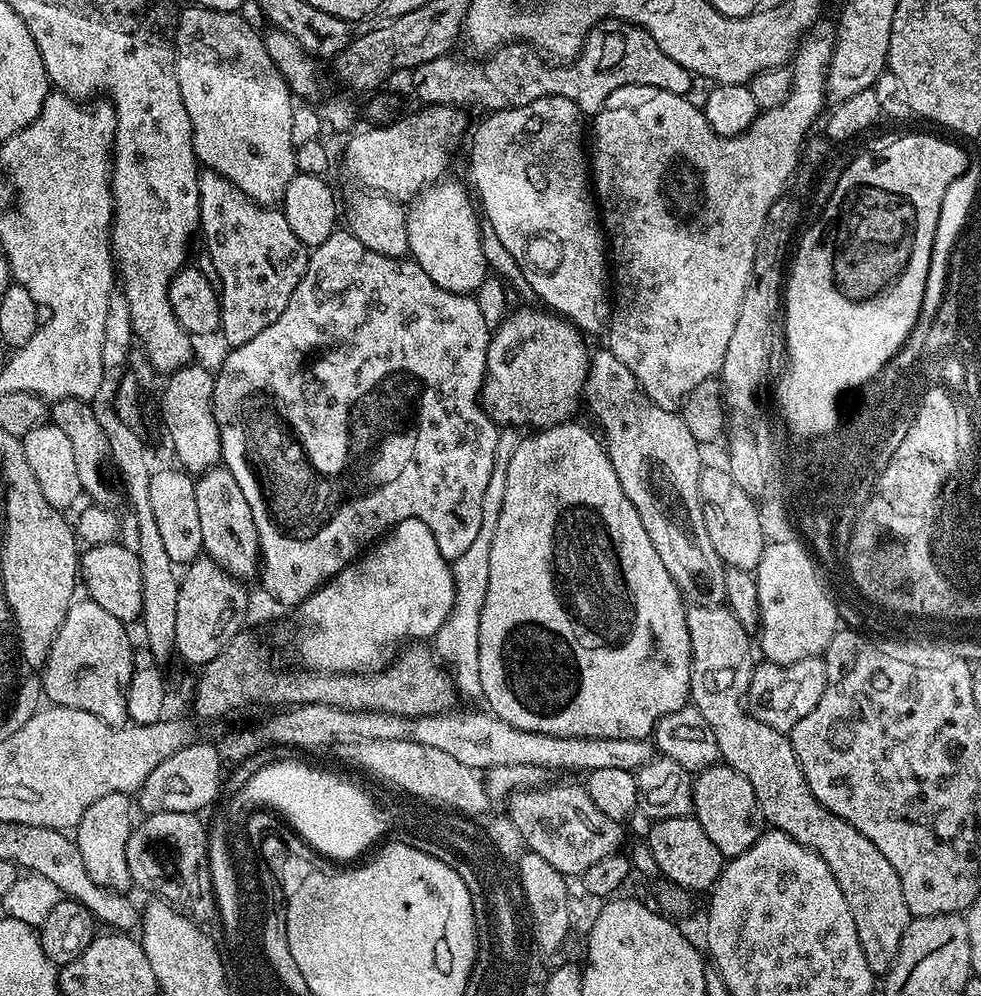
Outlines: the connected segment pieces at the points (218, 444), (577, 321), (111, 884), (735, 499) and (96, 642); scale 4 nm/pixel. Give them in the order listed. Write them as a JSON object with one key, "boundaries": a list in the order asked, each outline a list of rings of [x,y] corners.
{"boundaries":[[[[193,362],[171,373],[165,380],[168,381],[160,396],[160,416],[168,431],[172,452],[176,455],[175,463],[189,474],[199,474],[217,467],[222,460],[222,438],[212,409],[213,373],[208,373],[199,362]]],[[[543,96],[538,102],[526,102],[526,106],[503,108],[497,112],[489,112],[483,117],[485,120],[475,128],[472,136],[472,184],[476,187],[475,195],[478,197],[482,216],[494,228],[494,234],[506,250],[514,256],[515,262],[521,267],[526,281],[533,287],[535,299],[541,305],[547,306],[557,316],[569,320],[574,327],[585,334],[591,332],[603,333],[608,327],[608,319],[612,316],[612,300],[610,299],[610,256],[606,251],[606,233],[598,215],[598,204],[594,199],[593,189],[590,187],[590,160],[586,155],[586,120],[580,108],[574,106],[570,98],[561,96]]],[[[115,792],[114,794],[105,794],[103,798],[98,798],[98,802],[94,802],[90,806],[90,810],[86,810],[86,814],[82,814],[80,823],[74,829],[74,839],[78,850],[82,854],[82,862],[86,866],[86,874],[90,874],[90,878],[94,878],[94,882],[98,882],[98,886],[103,888],[114,888],[117,892],[124,894],[133,887],[130,878],[130,866],[126,862],[126,848],[130,842],[130,838],[134,834],[132,828],[132,808],[134,812],[134,804],[130,801],[129,793]]],[[[727,467],[700,469],[700,497],[702,498],[702,518],[706,518],[706,530],[710,534],[710,542],[714,550],[724,559],[728,568],[737,568],[755,573],[758,562],[762,558],[766,541],[765,521],[762,512],[745,490],[734,482]]],[[[89,598],[77,599],[68,608],[62,626],[57,630],[54,642],[50,646],[42,664],[42,692],[49,696],[53,705],[74,710],[86,710],[102,722],[123,726],[129,723],[128,687],[134,667],[134,647],[128,637],[129,629],[107,610],[102,610],[98,603]]]]}

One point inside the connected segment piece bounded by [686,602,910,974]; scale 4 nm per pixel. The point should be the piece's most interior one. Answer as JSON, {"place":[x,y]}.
{"place":[721,667]}

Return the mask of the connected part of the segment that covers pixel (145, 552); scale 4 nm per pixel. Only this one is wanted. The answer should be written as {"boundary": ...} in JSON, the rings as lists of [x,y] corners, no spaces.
{"boundary":[[[114,290],[110,294],[110,302],[106,306],[106,334],[102,338],[102,386],[98,386],[98,394],[90,401],[94,417],[98,420],[108,443],[111,463],[116,463],[120,478],[124,482],[124,494],[132,507],[132,516],[136,519],[136,557],[142,566],[142,596],[144,598],[144,636],[148,639],[147,651],[157,662],[173,659],[176,640],[174,639],[174,622],[178,618],[178,590],[181,577],[177,565],[166,555],[154,510],[150,510],[150,478],[153,465],[148,465],[148,448],[139,436],[137,429],[124,421],[122,414],[116,409],[116,391],[118,382],[125,375],[127,364],[134,345],[132,323],[130,322],[129,303],[123,291]]]}

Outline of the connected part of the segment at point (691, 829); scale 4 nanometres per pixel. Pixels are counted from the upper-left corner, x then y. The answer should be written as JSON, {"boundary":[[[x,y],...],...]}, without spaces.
{"boundary":[[[695,815],[657,820],[651,827],[646,841],[650,853],[654,854],[654,861],[658,864],[659,875],[667,883],[675,884],[677,888],[682,888],[690,894],[707,893],[724,869],[726,858],[718,850],[718,846],[710,842],[706,830],[702,830]]]}

